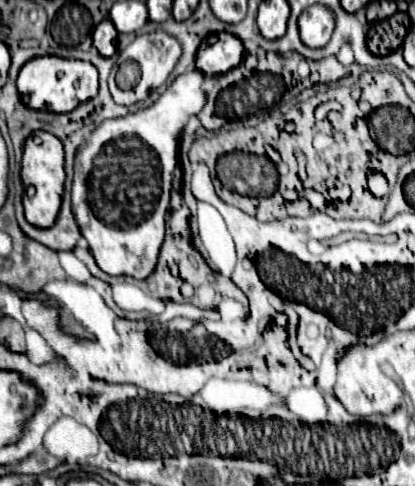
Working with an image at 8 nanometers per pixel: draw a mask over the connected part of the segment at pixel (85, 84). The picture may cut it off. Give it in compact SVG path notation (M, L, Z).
M56 55L34 57L24 63L18 75L18 91L22 101L30 109L52 111L52 113L68 113L78 103L92 99L98 93L98 69L92 63L62 59Z

